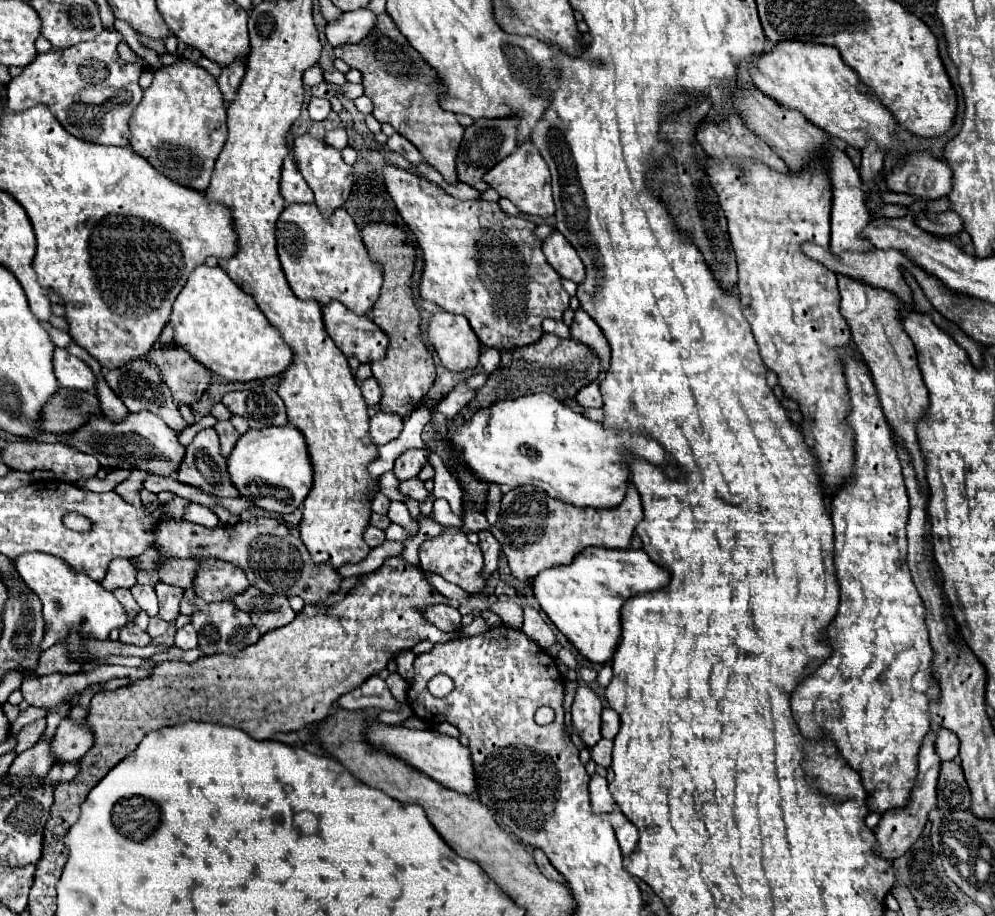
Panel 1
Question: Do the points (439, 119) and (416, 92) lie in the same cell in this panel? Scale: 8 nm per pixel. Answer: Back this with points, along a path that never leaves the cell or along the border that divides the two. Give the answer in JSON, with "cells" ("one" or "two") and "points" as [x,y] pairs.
{"cells":"one","points":[[429,103]]}

